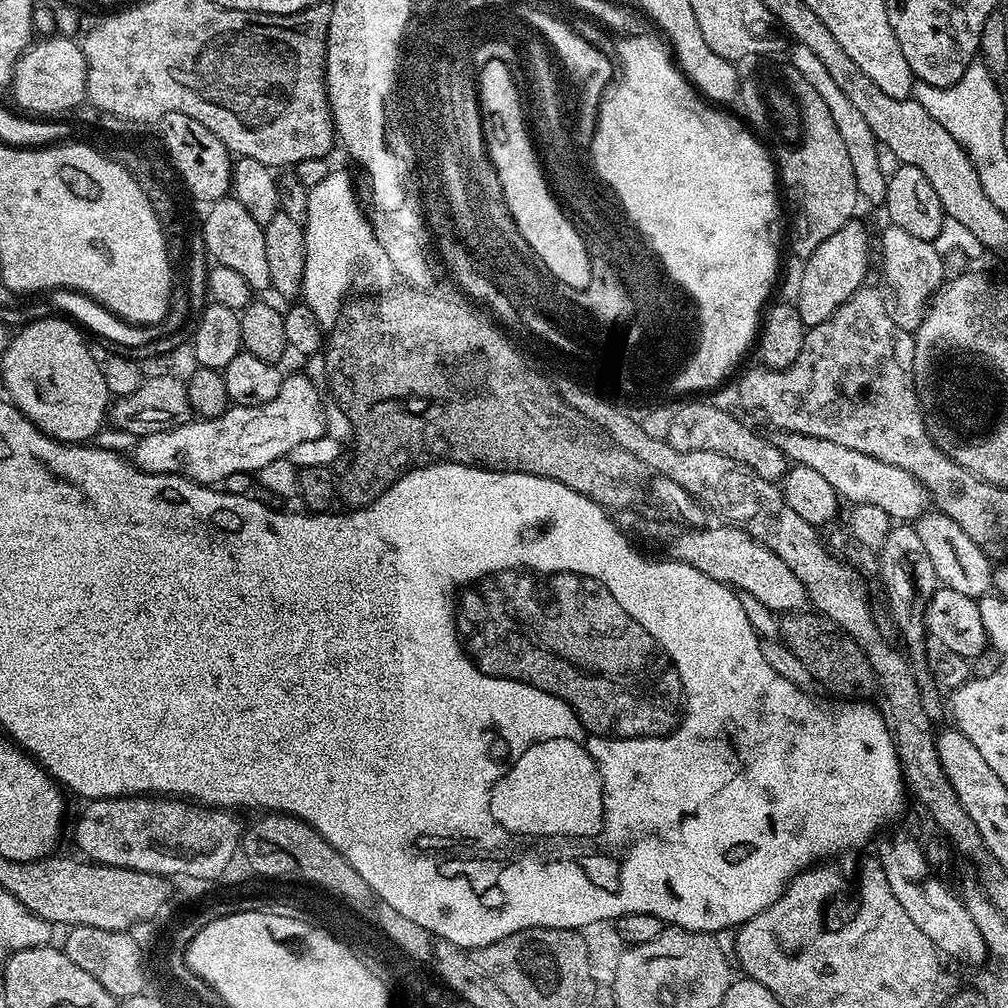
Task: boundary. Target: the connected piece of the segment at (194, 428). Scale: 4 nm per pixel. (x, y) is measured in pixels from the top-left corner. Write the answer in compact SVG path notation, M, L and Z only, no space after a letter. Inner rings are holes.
M302 374L287 375L279 388L278 397L262 406L231 405L223 415L216 418L198 418L182 426L139 437L132 451L132 460L144 472L174 473L200 484L216 486L218 482L236 474L259 472L267 463L285 459L299 443L323 436L325 432L326 422L317 388Z

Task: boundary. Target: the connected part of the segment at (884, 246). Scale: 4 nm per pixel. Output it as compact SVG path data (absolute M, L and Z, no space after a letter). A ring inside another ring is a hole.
M888 226L885 229L880 236L880 268L884 271L886 310L890 318L894 318L896 325L902 326L902 330L915 333L929 304L945 283L946 260L936 249L933 241L914 238L914 234L901 228Z

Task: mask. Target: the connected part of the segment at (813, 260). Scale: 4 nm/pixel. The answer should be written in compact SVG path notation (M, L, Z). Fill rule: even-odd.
M852 219L842 230L830 234L814 254L803 261L804 269L800 272L800 285L796 288L794 303L805 326L826 322L850 294L854 294L865 283L864 275L868 272L868 234L859 219Z

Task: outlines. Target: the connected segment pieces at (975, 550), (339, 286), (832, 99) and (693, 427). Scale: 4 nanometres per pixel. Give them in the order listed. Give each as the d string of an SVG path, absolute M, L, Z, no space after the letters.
M935 510L924 512L914 524L915 530L926 550L926 559L930 560L935 572L935 579L950 590L958 590L958 594L966 594L973 598L987 596L993 591L993 561L970 539L970 534L954 522L946 514Z
M329 176L327 181L308 189L308 209L304 226L306 242L306 270L302 280L302 302L314 312L321 329L331 330L335 320L344 311L349 299L348 280L352 280L352 268L356 264L336 264L336 260L356 260L356 256L372 256L372 236L364 228L364 220L352 201L349 184L344 177Z
M799 42L793 43L791 46L793 48L790 63L806 77L806 82L810 82L810 86L814 86L814 90L818 90L818 94L822 94L822 102L826 102L835 124L838 125L838 134L842 134L842 142L846 142L846 151L850 153L850 166L854 169L857 193L863 199L865 196L870 203L876 204L876 206L883 205L888 177L884 176L881 168L878 167L878 141L874 130L870 130L866 118L862 118L862 113L854 107L854 102L850 102L850 98L846 98L846 93L834 82L833 76L826 70L825 64L810 51L810 46Z
M696 398L693 404L684 404L672 413L668 444L674 450L714 450L714 454L722 454L726 458L734 458L734 462L742 462L753 468L762 478L773 482L783 481L788 473L790 461L783 449L771 439L766 440L752 429L747 428L736 416L731 416L724 408L716 404L703 404L703 399Z

